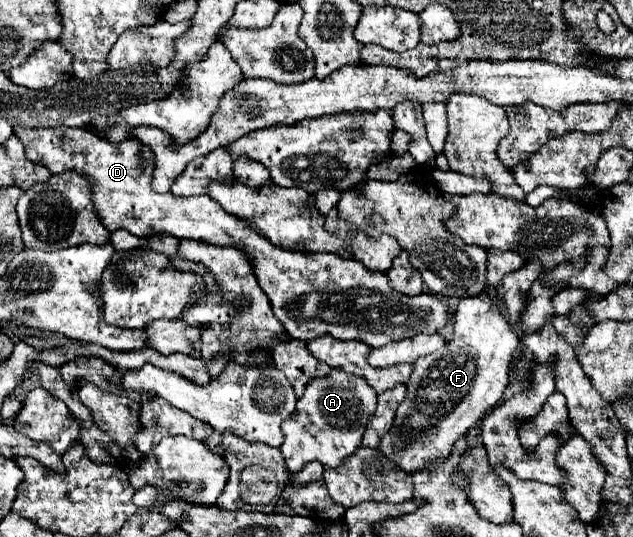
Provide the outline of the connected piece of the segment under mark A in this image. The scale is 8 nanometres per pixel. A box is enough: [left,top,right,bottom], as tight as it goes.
[282,370,376,472]

